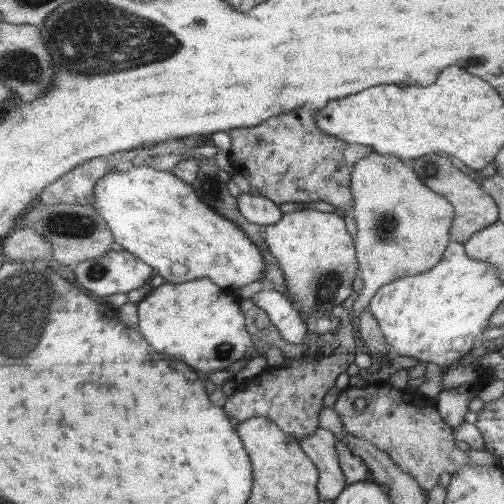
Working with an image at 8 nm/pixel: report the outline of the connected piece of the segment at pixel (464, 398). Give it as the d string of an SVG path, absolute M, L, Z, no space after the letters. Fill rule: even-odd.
M489 373L487 376L478 378L473 382L463 383L456 388L440 391L434 401L442 420L445 420L445 423L449 424L452 429L460 426L466 421L466 416L471 415L468 404L473 398L478 397L477 394L483 387L491 382L492 377Z

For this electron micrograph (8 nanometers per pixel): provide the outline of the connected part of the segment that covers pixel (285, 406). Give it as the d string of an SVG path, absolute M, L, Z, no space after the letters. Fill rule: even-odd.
M341 304L334 306L331 310L332 315L340 319L340 327L336 329L336 344L327 350L323 358L316 359L316 362L310 362L306 359L288 361L287 366L282 368L266 368L258 376L252 380L237 382L237 391L227 398L224 408L228 416L236 424L248 420L252 417L261 416L275 422L284 432L289 435L294 434L296 440L300 440L303 436L312 434L318 427L319 410L323 407L323 400L326 393L335 385L336 378L342 372L346 372L350 364L355 363L356 341L355 341L355 325L351 314Z

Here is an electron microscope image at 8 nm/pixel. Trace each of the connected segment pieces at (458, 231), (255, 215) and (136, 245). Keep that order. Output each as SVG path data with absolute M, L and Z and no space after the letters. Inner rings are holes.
M430 153L413 160L410 164L418 178L430 190L442 195L453 206L455 215L450 227L452 241L465 243L475 232L499 220L499 208L494 199L472 177L454 167L448 156Z
M242 193L237 198L237 207L242 216L254 224L276 224L283 215L279 205L262 195Z
M133 166L126 172L111 170L95 186L94 208L107 222L114 240L158 272L166 283L181 284L197 279L209 279L214 285L234 291L262 281L264 262L261 250L249 236L231 220L206 204L191 184L150 166Z

